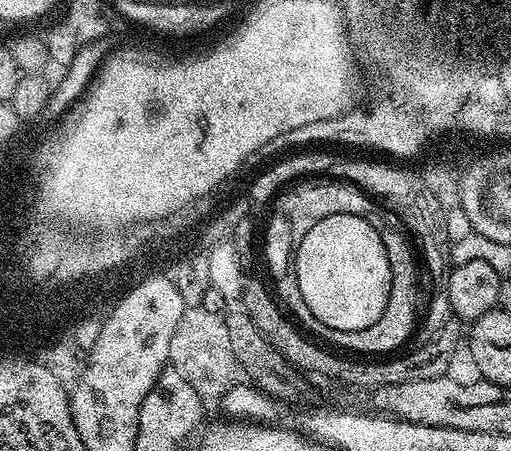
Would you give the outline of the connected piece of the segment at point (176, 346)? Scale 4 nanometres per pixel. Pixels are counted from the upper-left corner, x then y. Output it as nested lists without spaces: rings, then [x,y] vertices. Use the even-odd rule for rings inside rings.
[[[186,310],[181,317],[169,345],[169,364],[196,390],[204,405],[219,406],[222,396],[242,377],[232,345],[229,345],[225,318],[219,312]]]

